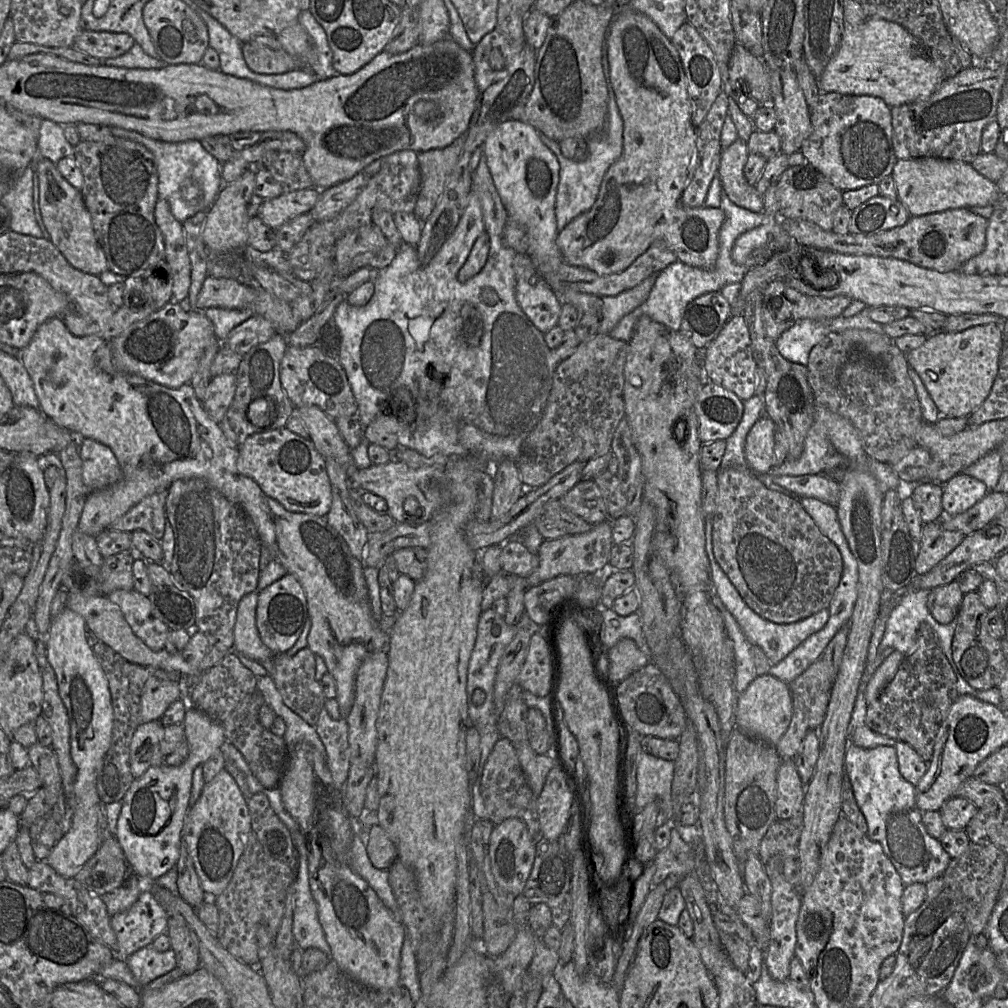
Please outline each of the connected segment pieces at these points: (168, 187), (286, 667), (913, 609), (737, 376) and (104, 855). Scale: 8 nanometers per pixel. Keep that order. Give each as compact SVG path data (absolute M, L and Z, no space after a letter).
M112 126L113 136L145 146L153 155L158 172L158 198L168 202L172 215L181 223L198 212L208 211L222 189L221 163L205 150L200 141L165 142L148 138L139 132Z
M308 647L302 648L293 656L276 654L272 660L262 661L268 670L286 706L302 717L308 724L315 726L326 698L321 682L316 678L315 654Z
M918 589L918 590L907 590L902 592L899 595L898 601L894 605L892 609L889 619L886 624L886 628L878 646L878 653L883 652L886 648L894 648L897 651L900 651L904 654L908 654L912 650L914 650L917 646L917 639L918 639L918 630L920 626L924 623L931 626L931 628L935 631L939 638L940 646L949 660L955 675L957 677L957 690L959 695L971 695L976 698L977 697L977 689L971 687L967 681L961 675L952 654L952 641L954 637L954 632L957 624L957 617L948 624L941 624L939 623L930 613L927 607L927 598L929 595L930 590L926 589Z
M742 313L732 315L704 353L704 378L734 392L743 401L755 395L756 370L750 332Z
M115 835L104 840L74 879L93 893L102 896L125 883L131 876L130 866Z

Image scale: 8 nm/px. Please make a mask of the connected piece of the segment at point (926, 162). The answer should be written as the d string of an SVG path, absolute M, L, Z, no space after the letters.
M938 157L898 159L892 175L896 183L898 199L911 216L993 205L1003 195L996 182L980 174L972 164L954 159Z

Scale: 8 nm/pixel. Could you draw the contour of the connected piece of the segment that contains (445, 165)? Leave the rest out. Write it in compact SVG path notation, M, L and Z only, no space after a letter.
M461 135L445 148L418 153L421 184L414 214L420 221L425 221L432 214L459 159L464 142L465 135Z

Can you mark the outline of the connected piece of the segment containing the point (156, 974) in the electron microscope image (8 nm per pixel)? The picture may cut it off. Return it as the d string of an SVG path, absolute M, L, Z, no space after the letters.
M152 943L127 957L126 963L141 986L147 986L177 966L172 948L160 952L152 946Z

